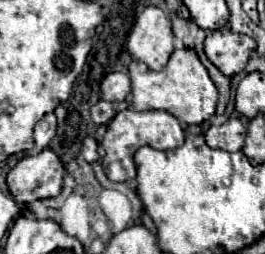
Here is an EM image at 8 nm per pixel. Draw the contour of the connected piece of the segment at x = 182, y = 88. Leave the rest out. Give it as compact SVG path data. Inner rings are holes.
M174 50L166 68L160 72L150 70L142 62L132 62L128 70L132 78L132 104L136 110L166 110L184 124L202 124L216 112L218 90L194 50Z

